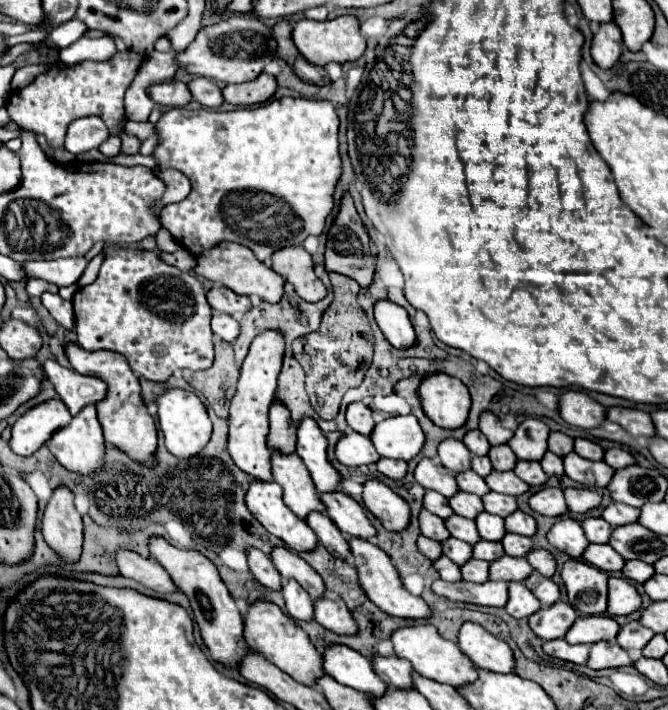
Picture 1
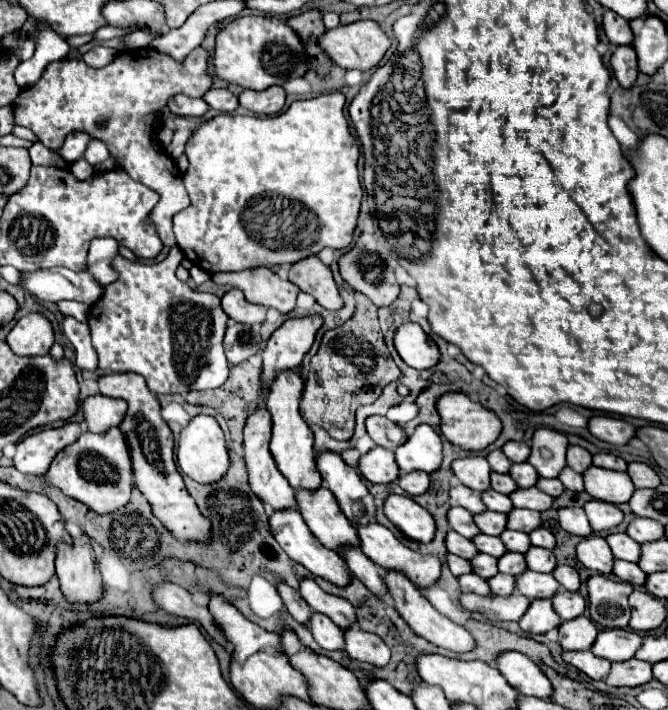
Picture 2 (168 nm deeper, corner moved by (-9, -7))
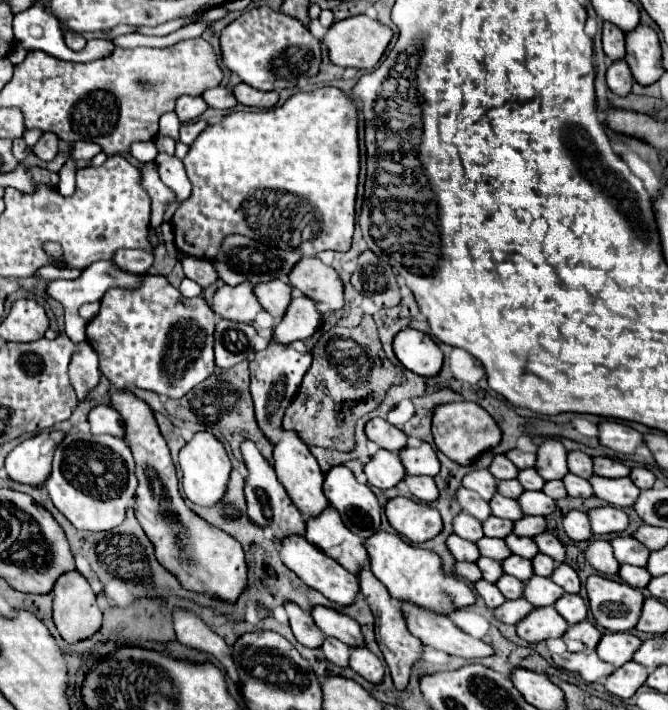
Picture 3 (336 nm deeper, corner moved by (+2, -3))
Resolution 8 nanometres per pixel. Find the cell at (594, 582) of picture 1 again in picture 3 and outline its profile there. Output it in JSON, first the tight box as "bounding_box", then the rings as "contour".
{"bounding_box":[589,576,645,632],"contour":[[[589,576],[589,610],[597,624],[609,632],[629,632],[641,616],[645,594],[621,580],[607,576]]]}

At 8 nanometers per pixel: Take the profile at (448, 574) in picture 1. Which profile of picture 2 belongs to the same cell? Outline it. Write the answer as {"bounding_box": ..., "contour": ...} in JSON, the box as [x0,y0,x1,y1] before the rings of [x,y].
{"bounding_box":[458,572,490,594],"contour":[[[474,572],[470,574],[464,574],[458,578],[458,584],[460,584],[460,590],[462,592],[476,592],[476,594],[490,594],[488,590],[488,584],[486,580],[482,580],[480,576],[476,576]]]}

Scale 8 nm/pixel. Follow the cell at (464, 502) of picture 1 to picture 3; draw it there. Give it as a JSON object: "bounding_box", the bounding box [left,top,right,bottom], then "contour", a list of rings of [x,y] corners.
{"bounding_box":[483,516,513,538],"contour":[[[489,516],[489,520],[483,522],[483,532],[489,538],[507,538],[513,532],[513,522],[501,520],[497,516]]]}

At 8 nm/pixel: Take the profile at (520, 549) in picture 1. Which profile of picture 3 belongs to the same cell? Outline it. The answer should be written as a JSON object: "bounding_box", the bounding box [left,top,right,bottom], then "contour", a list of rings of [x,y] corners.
{"bounding_box":[533,554,555,576],"contour":[[[537,554],[537,558],[533,558],[533,570],[535,570],[535,574],[537,576],[551,576],[553,574],[553,570],[555,570],[555,560],[553,558],[549,558],[549,556],[545,556],[545,554]]]}

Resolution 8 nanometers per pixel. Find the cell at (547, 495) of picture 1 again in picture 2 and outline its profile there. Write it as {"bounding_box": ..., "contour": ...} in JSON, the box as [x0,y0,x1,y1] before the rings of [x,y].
{"bounding_box":[558,506,592,536],"contour":[[[576,506],[560,508],[558,510],[558,522],[570,534],[576,534],[576,536],[590,536],[592,534],[592,528],[590,528],[588,518],[586,518],[582,508],[576,508]]]}

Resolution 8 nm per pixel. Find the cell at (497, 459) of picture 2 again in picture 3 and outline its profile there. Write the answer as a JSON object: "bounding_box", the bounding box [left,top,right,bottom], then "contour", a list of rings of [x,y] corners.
{"bounding_box":[489,454,519,480],"contour":[[[497,454],[497,456],[493,458],[493,464],[491,464],[489,472],[491,472],[497,480],[513,480],[513,478],[517,478],[519,468],[517,468],[507,456]]]}

